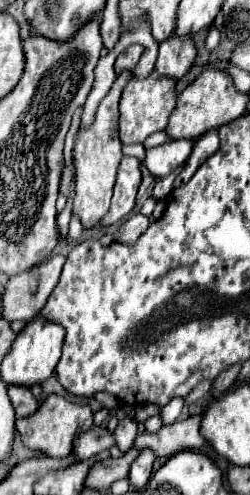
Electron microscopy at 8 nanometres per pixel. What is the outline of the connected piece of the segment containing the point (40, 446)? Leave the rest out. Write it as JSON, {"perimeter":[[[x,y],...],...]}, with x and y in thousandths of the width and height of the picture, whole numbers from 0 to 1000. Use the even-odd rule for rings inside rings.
{"perimeter":[[[200,796],[184,800],[152,828],[104,844],[72,844],[64,848],[64,869],[88,881],[88,893],[128,905],[128,909],[160,909],[200,925],[264,925],[280,921],[280,893],[296,885],[296,877],[344,873],[368,865],[368,828],[344,816],[296,816],[256,808],[248,800]]]}

